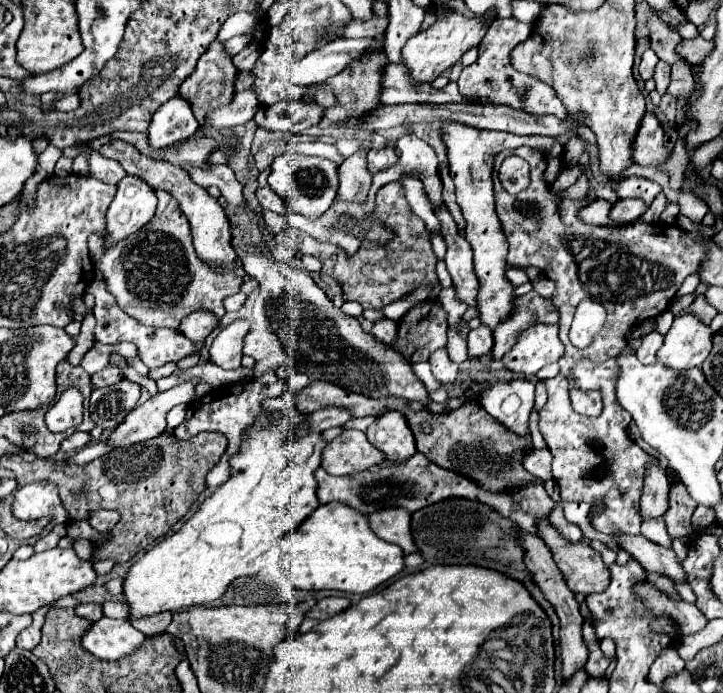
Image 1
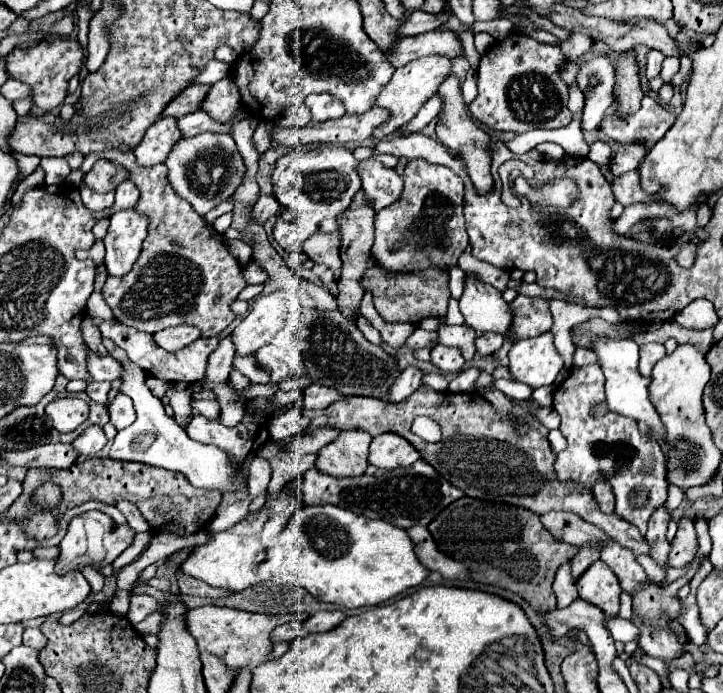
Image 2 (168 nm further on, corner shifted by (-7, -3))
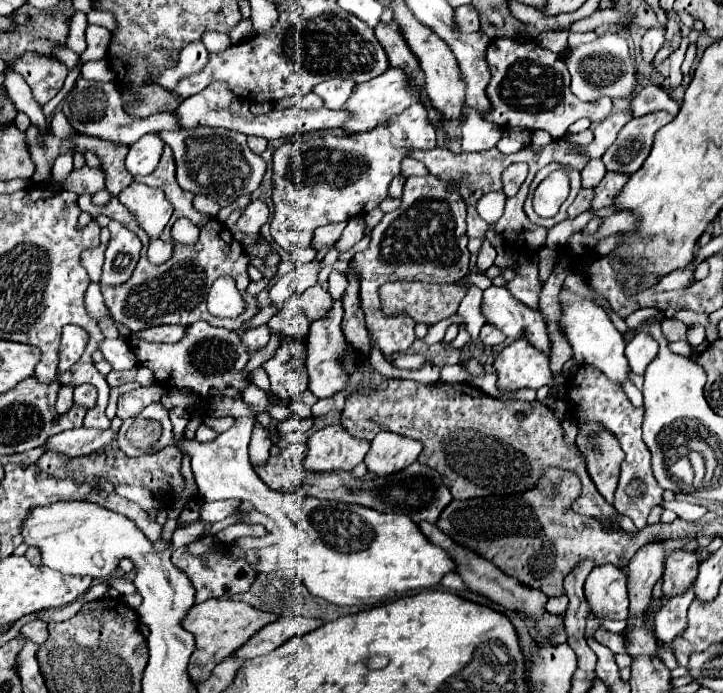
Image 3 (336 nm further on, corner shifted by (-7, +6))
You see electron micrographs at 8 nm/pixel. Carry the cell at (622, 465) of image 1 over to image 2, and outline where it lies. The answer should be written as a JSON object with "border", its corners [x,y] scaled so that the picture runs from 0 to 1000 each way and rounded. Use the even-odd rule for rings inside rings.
{"border":[[[827,525],[791,531],[786,545],[766,566],[766,592],[775,597],[775,623],[786,635],[786,646],[769,658],[766,678],[775,696],[799,698],[819,707],[827,696],[846,701],[852,716],[852,742],[882,759],[893,771],[899,742],[921,724],[921,661],[913,641],[902,629],[888,629],[874,603],[841,595],[835,603],[822,603],[816,586],[833,580],[835,540]]]}

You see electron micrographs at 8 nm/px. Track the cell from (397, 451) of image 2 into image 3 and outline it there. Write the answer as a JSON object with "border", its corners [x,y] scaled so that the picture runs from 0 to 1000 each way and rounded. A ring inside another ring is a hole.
{"border":[[[526,622],[515,636],[503,668],[509,680],[528,688],[537,683],[550,683],[553,677],[570,671],[570,665],[578,662],[584,648],[586,642],[575,633],[556,631],[539,622]]]}

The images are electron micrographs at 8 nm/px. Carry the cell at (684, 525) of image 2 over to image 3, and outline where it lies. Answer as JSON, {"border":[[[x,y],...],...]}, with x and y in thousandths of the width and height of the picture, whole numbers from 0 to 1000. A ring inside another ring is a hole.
{"border":[[[935,792],[921,807],[921,821],[916,830],[916,861],[935,861],[946,856],[946,850],[954,850],[954,844],[963,835],[965,821],[965,801],[949,798],[946,792]]]}

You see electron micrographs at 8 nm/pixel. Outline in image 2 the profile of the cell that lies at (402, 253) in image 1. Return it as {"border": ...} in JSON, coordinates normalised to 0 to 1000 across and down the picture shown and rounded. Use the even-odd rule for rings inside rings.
{"border":[[[509,372],[509,390],[498,410],[506,421],[515,421],[517,442],[534,465],[578,465],[592,456],[614,456],[620,444],[620,392],[603,390],[603,384],[592,384],[592,390],[584,390],[581,395],[542,395],[526,390],[520,375]]]}

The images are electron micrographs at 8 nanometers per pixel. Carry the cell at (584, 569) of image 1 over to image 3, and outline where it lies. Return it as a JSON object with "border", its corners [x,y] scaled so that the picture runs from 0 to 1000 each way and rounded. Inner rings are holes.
{"border":[[[849,815],[822,818],[808,844],[811,864],[819,885],[830,893],[866,893],[869,890],[869,853],[866,827]]]}

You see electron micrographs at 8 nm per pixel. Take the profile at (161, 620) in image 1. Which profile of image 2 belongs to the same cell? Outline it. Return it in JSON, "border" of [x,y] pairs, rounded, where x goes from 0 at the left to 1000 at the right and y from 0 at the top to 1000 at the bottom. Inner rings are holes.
{"border":[[[183,857],[183,866],[180,866],[180,880],[174,886],[174,892],[183,898],[183,900],[191,900],[196,895],[202,895],[210,883],[221,883],[224,880],[224,872],[202,857],[196,860],[185,860]]]}

